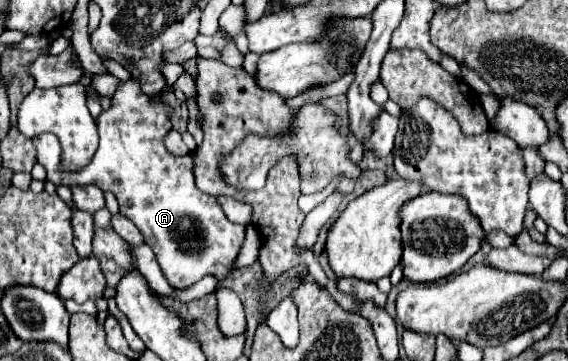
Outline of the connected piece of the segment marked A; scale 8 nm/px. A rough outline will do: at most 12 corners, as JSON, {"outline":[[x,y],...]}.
{"outline":[[121,81],[99,149],[55,185],[113,191],[175,289],[235,271],[245,225],[195,187],[163,137],[171,107]]}

